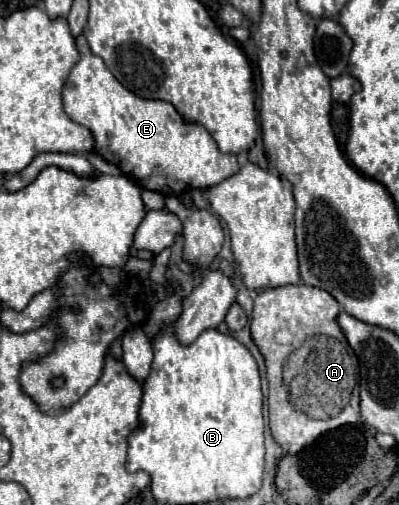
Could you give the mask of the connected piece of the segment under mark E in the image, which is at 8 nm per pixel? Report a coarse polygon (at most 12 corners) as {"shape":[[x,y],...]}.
{"shape":[[84,34],[62,90],[94,150],[180,196],[238,172],[210,132],[126,90]]}

